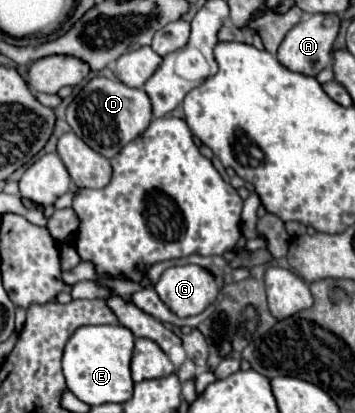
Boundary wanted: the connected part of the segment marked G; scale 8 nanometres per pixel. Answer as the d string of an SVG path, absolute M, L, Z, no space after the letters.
M183 264L167 268L155 284L155 292L169 310L179 318L187 318L201 314L209 304L213 304L219 288L209 270L195 264Z

